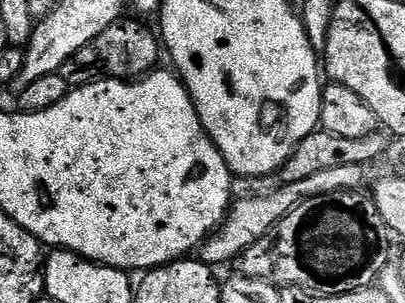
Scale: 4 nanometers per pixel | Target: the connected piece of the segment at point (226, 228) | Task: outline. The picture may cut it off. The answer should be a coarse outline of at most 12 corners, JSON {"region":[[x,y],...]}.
{"region":[[348,164],[240,199],[196,254],[211,268],[241,258],[304,200],[363,189]]}

